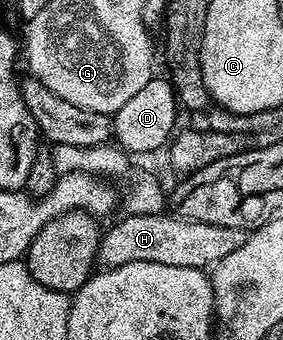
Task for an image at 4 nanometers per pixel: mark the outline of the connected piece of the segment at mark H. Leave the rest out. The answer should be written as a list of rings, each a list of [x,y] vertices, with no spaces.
[[[161,212],[124,215],[123,220],[113,225],[110,229],[107,228],[102,233],[99,250],[97,251],[97,264],[106,269],[127,265],[129,262],[159,262],[159,266],[187,266],[188,268],[209,270],[223,258],[227,258],[227,254],[239,250],[239,246],[243,246],[243,242],[247,242],[250,234],[250,229],[248,228],[211,226],[207,222],[187,220],[185,217],[176,214],[165,215]]]

